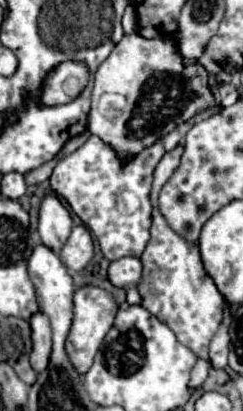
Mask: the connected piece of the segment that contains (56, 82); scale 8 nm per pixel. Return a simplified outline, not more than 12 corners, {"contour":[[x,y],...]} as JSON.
{"contour":[[63,61],[41,83],[41,105],[53,107],[71,99],[61,83],[77,77],[87,85],[83,61]]}

